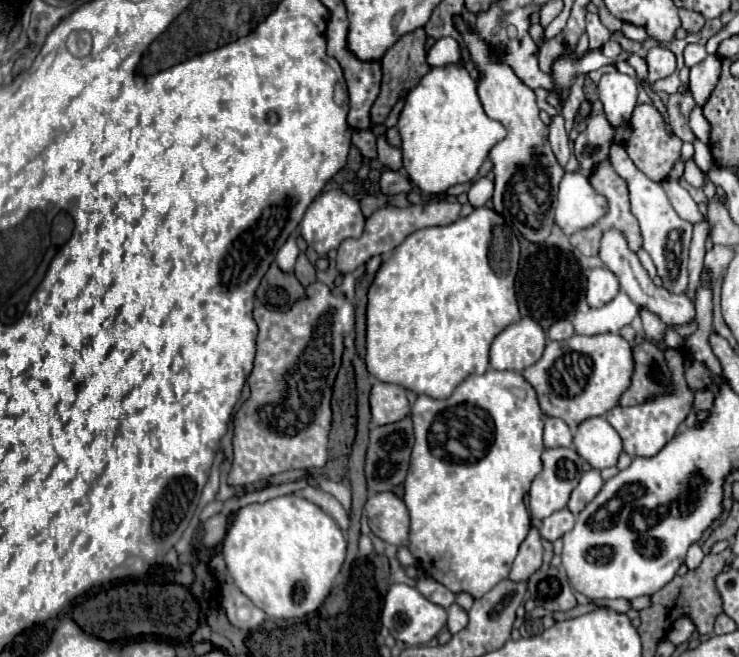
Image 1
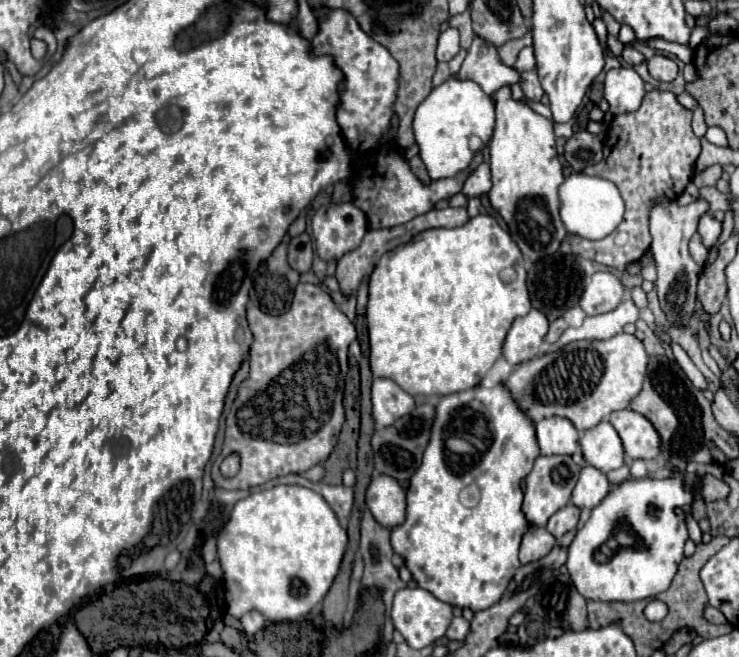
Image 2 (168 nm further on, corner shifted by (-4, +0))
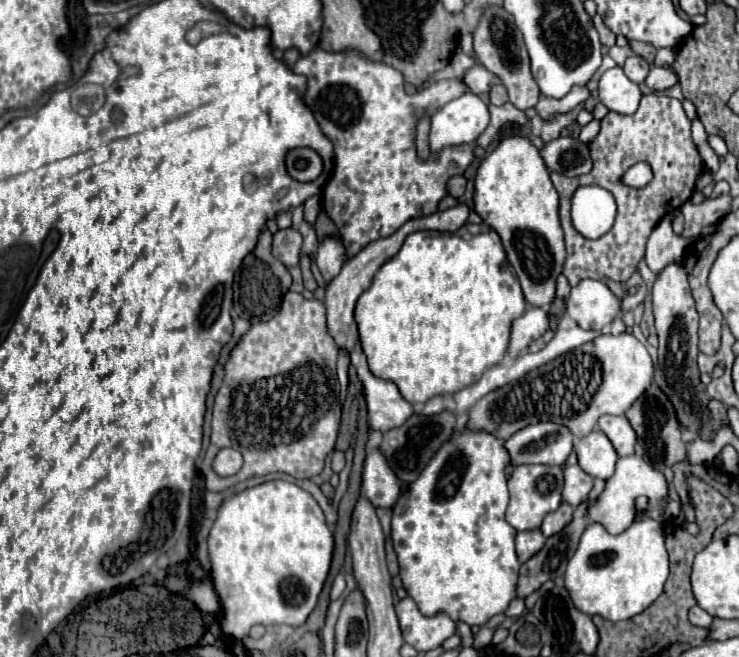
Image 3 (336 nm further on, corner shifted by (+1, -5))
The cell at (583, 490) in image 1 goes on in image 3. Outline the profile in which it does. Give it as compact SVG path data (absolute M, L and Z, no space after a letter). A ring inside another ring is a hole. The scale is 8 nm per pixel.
M567 465L565 467L565 489L563 499L577 507L583 501L587 501L589 491L593 489L593 477L587 475L579 465Z

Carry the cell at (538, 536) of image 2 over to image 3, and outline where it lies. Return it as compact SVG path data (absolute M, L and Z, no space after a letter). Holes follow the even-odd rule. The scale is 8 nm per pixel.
M539 529L517 533L515 547L517 547L517 559L519 559L519 563L529 561L535 553L539 553L543 549L543 545L545 545L545 537L543 537L543 533Z

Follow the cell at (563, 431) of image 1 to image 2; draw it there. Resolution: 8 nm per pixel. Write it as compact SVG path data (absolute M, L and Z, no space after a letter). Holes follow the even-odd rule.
M544 418L534 424L534 430L540 456L572 456L578 450L578 430L572 426L572 422L568 422L568 418Z

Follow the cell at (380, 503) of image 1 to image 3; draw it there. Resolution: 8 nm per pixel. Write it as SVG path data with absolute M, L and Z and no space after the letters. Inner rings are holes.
M377 449L365 459L361 491L377 509L391 509L399 499L399 481L395 479L395 473L387 467L387 463L383 463L383 455L379 455Z

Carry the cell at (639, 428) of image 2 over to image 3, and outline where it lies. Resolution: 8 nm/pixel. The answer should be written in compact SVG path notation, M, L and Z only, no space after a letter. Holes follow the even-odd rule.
M603 415L599 419L599 429L609 437L609 441L613 443L615 451L619 453L619 457L631 457L631 455L635 455L637 435L635 435L631 423L625 417Z

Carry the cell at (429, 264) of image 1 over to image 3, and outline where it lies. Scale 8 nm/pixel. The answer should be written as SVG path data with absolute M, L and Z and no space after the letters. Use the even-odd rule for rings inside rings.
M465 223L455 233L411 233L399 253L381 265L371 287L359 297L355 321L371 373L393 381L409 403L425 403L437 395L457 393L473 385L487 367L501 363L511 323L523 313L525 297L497 231L485 223Z

